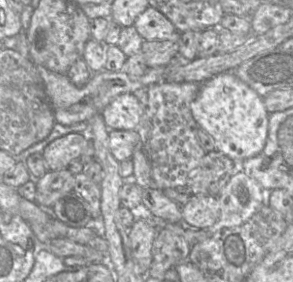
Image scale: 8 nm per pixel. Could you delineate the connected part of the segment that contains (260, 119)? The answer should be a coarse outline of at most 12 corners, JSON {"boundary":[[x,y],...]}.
{"boundary":[[233,72],[200,84],[199,128],[236,164],[259,154],[263,97]]}

